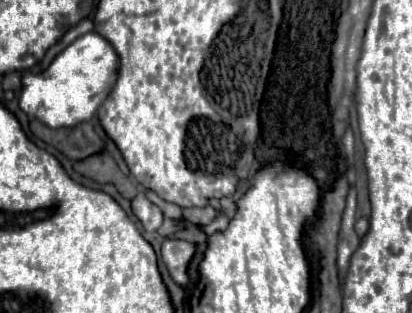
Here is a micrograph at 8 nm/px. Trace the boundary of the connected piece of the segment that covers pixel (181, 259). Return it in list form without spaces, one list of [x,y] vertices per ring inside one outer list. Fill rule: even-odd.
[[[166,240],[162,244],[162,262],[168,268],[170,278],[180,286],[186,286],[188,282],[186,268],[192,256],[194,256],[194,244],[186,240]]]

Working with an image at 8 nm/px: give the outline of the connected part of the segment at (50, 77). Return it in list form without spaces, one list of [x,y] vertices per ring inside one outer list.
[[[88,32],[64,48],[42,74],[28,74],[22,80],[20,108],[50,128],[76,126],[90,120],[116,84],[120,58],[114,46],[98,32]]]

